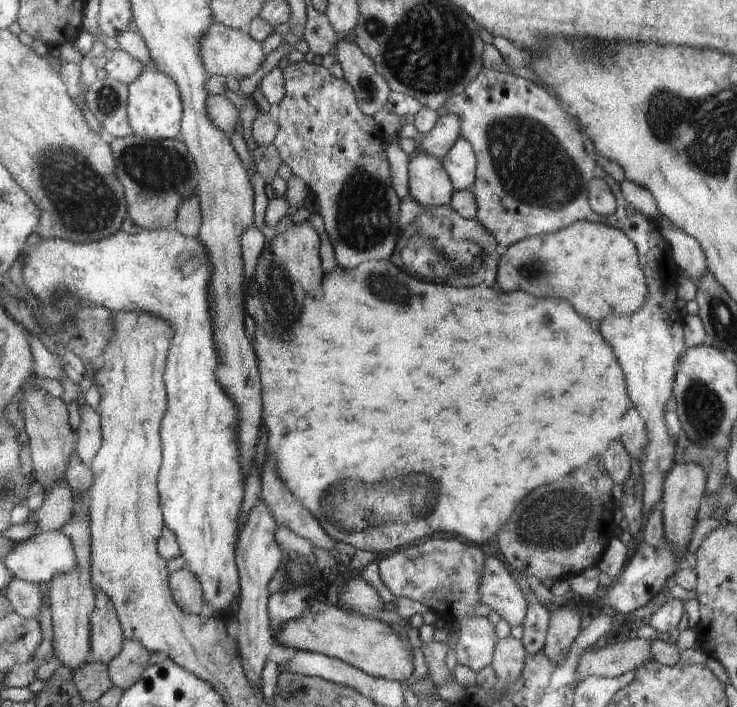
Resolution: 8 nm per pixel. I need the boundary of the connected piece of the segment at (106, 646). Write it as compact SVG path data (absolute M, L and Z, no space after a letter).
M97 592L97 606L92 616L92 652L94 659L110 665L116 656L122 654L124 644L122 624L116 614L114 600L104 592Z

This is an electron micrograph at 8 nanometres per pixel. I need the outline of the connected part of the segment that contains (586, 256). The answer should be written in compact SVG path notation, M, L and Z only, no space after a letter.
M576 221L551 235L528 237L501 250L496 281L502 290L530 290L574 302L586 318L600 322L608 314L632 316L646 306L649 288L632 240L618 228Z

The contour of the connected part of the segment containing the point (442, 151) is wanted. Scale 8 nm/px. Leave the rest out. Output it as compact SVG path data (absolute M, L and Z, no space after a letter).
M446 113L438 116L434 128L428 134L424 134L421 148L424 154L430 154L442 162L458 138L460 138L460 118Z

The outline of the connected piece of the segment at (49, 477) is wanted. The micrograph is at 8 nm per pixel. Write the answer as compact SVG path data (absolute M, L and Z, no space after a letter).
M36 374L30 378L30 382L26 384L26 388L22 393L24 396L24 404L22 410L26 414L25 430L30 434L30 446L32 450L33 469L36 478L40 483L40 489L52 490L56 484L60 484L62 480L66 480L68 468L72 458L78 452L78 431L70 422L70 408L68 403L62 398L52 396L50 392L46 392L44 388L36 386L38 380Z

